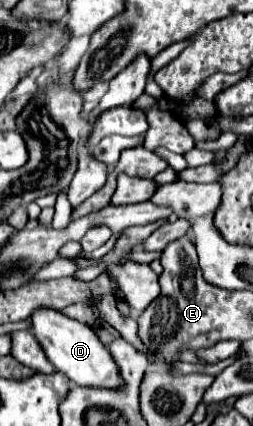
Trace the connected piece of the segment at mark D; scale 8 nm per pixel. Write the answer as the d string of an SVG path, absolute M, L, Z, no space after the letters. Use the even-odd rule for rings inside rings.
M38 309L32 315L32 333L44 347L46 357L50 363L68 375L70 381L74 381L80 387L100 387L100 389L122 389L124 381L120 377L118 365L114 363L114 357L110 351L102 345L98 335L94 333L92 327L74 321L60 311L50 311L50 309Z

